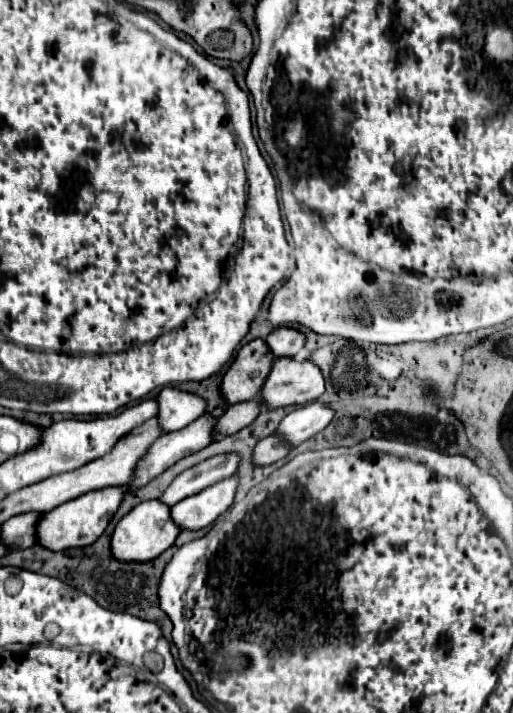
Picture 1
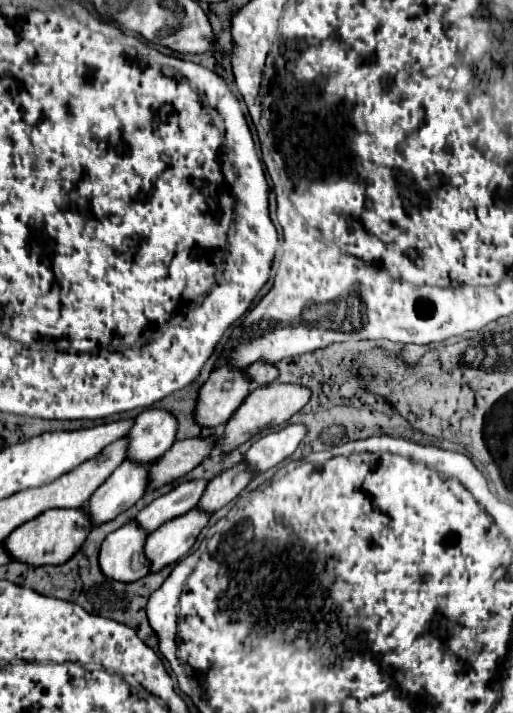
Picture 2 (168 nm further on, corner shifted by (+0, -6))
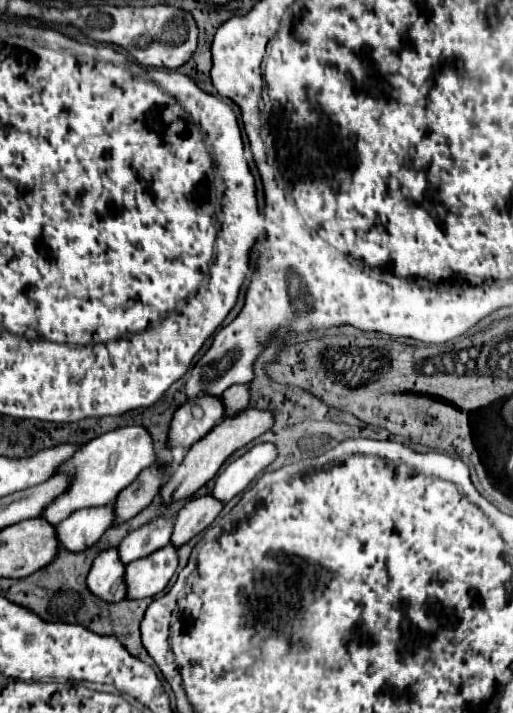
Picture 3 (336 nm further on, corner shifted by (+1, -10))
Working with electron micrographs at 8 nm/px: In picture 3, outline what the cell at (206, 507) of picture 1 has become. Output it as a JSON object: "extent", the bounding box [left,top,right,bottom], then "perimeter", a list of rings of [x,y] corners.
{"extent":[125,544,177,600],"perimeter":[[[171,544],[147,558],[139,558],[125,566],[125,584],[129,600],[151,598],[169,584],[177,568],[177,548]]]}

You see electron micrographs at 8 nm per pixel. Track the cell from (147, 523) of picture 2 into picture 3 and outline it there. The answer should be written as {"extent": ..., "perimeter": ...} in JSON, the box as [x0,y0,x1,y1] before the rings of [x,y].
{"extent":[117,518,171,564],"perimeter":[[[157,518],[149,524],[145,524],[143,528],[139,528],[137,532],[131,532],[123,542],[121,546],[117,548],[119,552],[119,560],[123,564],[129,564],[133,560],[139,560],[139,558],[145,558],[147,554],[153,554],[157,552],[159,548],[165,548],[169,544],[169,538],[171,538],[171,520],[167,518]]]}

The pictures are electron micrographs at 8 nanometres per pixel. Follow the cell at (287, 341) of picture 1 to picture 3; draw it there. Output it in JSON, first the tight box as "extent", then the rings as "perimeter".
{"extent":[223,384,247,418],"perimeter":[[[247,384],[245,386],[231,386],[231,390],[225,390],[223,398],[223,406],[225,406],[225,418],[237,416],[241,412],[245,412],[247,408]]]}

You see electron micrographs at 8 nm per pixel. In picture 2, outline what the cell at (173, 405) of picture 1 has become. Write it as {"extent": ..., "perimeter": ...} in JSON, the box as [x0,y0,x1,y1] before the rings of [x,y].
{"extent":[128,408,178,462],"perimeter":[[[146,408],[136,416],[136,424],[130,430],[130,448],[128,448],[128,458],[136,462],[152,462],[162,458],[170,446],[176,442],[176,432],[178,432],[178,418],[162,408]]]}

